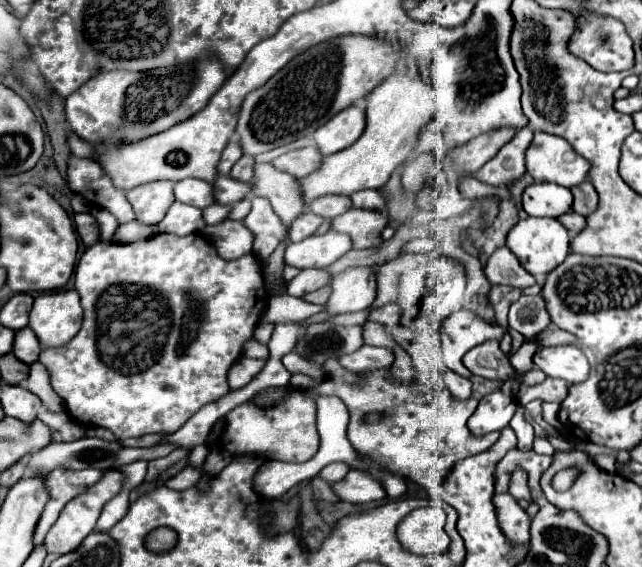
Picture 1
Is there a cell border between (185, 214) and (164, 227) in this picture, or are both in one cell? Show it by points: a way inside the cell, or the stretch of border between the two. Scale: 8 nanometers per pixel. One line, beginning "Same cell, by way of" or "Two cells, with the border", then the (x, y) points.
Same cell, by way of (174, 220)

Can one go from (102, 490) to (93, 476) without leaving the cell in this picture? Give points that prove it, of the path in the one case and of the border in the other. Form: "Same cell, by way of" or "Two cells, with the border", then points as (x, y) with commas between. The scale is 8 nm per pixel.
Two cells, with the border (44, 544), (49, 529), (57, 522), (65, 505), (71, 499), (77, 497), (77, 495), (84, 493), (91, 485), (97, 483), (103, 476), (103, 472)

